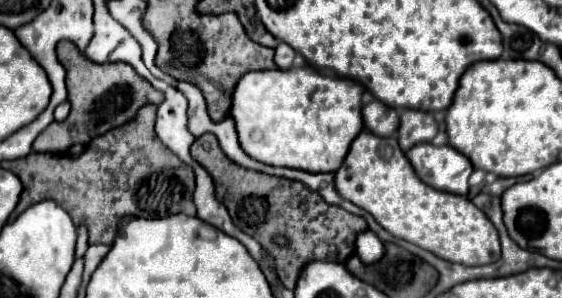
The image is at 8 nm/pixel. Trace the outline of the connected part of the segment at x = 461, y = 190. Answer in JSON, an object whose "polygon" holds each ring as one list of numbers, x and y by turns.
{"polygon":[[418,143,406,153,406,157,414,165,418,177,434,189,468,195,468,179,474,167,450,145,436,147,432,143]]}

